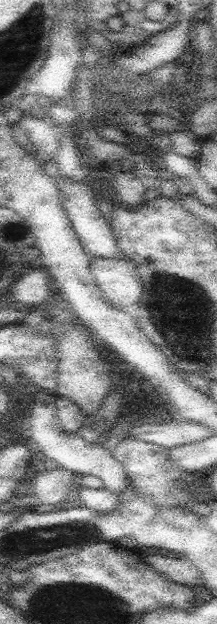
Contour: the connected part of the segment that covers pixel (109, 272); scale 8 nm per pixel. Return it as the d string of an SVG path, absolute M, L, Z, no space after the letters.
M91 258L91 272L103 296L122 311L133 311L144 295L136 264L127 258Z

